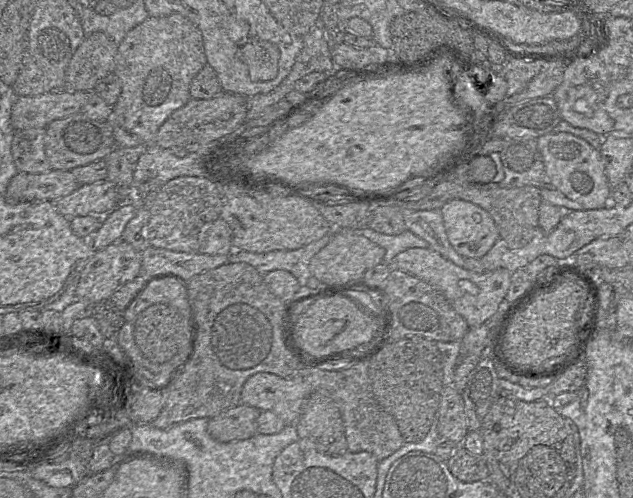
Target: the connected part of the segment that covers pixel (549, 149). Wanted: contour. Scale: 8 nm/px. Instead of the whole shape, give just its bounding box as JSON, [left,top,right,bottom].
[536,133,612,211]

